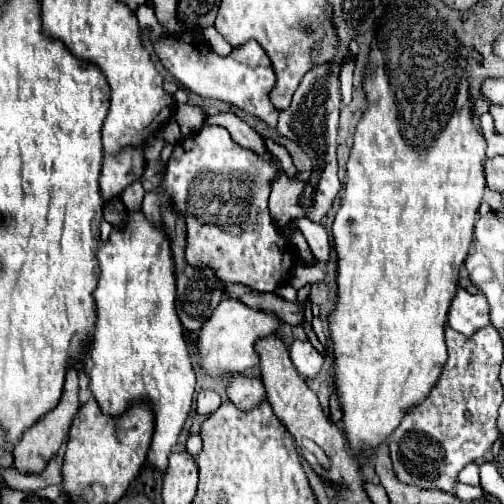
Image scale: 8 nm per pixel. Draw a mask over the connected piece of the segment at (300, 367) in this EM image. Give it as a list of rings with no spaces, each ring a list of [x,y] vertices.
[[[296,340],[290,348],[290,358],[296,366],[296,370],[304,376],[304,378],[316,378],[318,372],[322,370],[324,358],[322,354],[310,344],[310,342],[300,342]]]

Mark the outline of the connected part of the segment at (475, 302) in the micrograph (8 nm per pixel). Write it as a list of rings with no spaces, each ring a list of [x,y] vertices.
[[[458,288],[448,310],[448,324],[464,336],[472,336],[476,330],[490,324],[488,300],[482,294],[470,294],[464,288]]]

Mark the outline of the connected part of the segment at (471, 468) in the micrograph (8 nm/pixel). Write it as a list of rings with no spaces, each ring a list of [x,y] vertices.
[[[470,462],[462,472],[460,472],[460,476],[458,476],[458,482],[464,482],[464,484],[476,484],[478,482],[478,464],[474,464],[474,462]]]

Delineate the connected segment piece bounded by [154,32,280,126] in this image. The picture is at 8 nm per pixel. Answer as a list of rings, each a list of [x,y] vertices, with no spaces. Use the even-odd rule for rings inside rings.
[[[184,32],[160,38],[154,44],[154,52],[160,56],[162,64],[168,68],[168,72],[176,78],[180,86],[188,88],[190,92],[202,98],[216,98],[228,102],[252,116],[262,118],[266,124],[276,126],[280,112],[270,102],[270,92],[276,84],[276,74],[268,54],[256,40],[234,48],[228,56],[218,56],[212,54],[202,34],[192,32],[190,36],[190,32]]]

